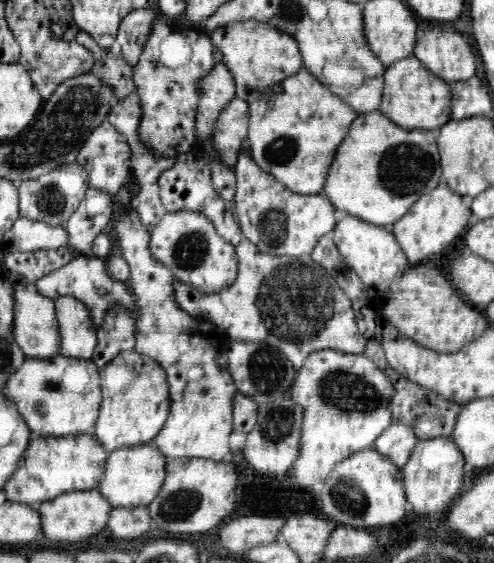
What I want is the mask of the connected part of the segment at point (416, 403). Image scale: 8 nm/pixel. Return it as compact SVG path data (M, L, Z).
M387 366L384 372L392 382L394 391L396 391L394 396L392 396L392 402L390 402L394 423L411 426L417 440L452 436L454 430L453 424L455 423L455 419L458 418L460 410L462 410L462 404L448 401L446 398L440 397L437 393L408 381L404 375L400 375L390 366Z

